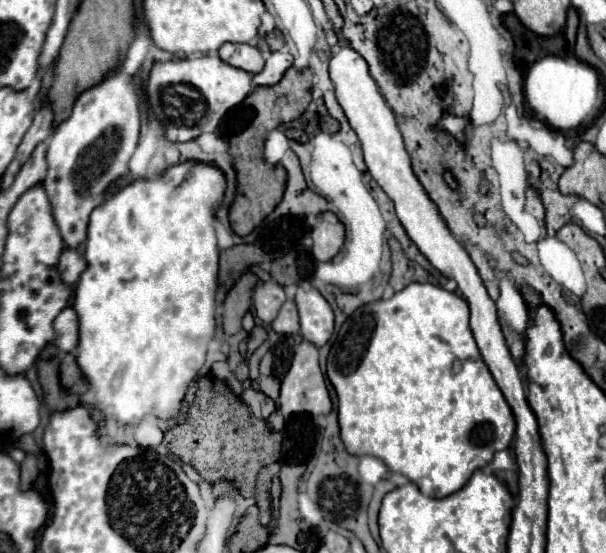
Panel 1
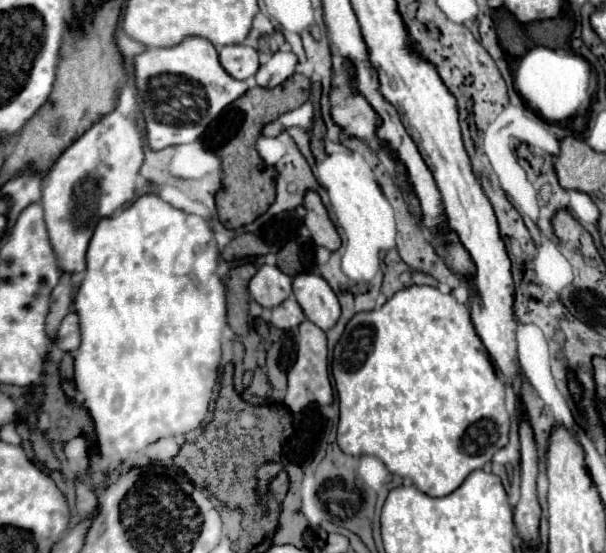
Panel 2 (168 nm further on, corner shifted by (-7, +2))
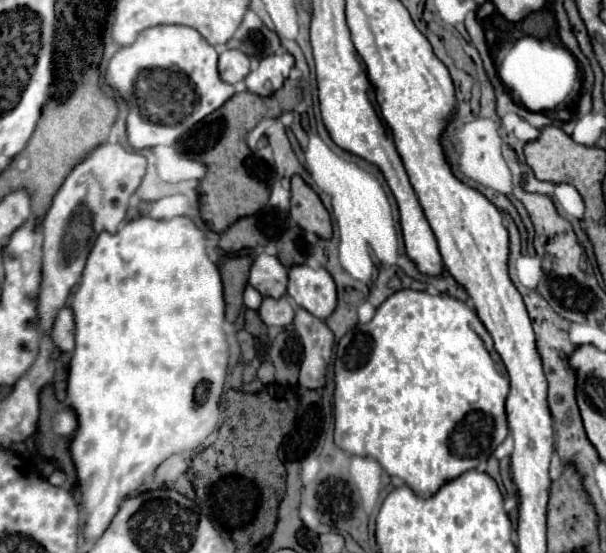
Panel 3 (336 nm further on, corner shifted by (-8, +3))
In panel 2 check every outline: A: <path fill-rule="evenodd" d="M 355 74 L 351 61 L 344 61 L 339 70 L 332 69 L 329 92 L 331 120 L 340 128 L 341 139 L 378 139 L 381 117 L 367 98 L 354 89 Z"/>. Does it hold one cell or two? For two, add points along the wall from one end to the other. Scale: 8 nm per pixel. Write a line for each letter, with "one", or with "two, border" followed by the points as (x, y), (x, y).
A: one

